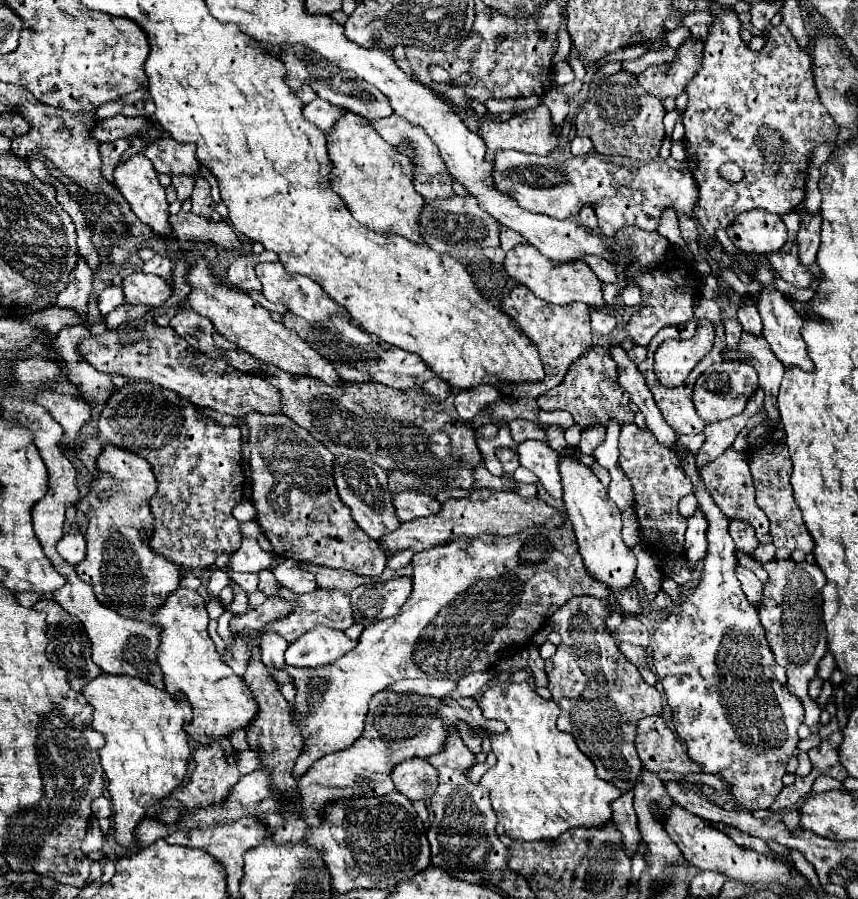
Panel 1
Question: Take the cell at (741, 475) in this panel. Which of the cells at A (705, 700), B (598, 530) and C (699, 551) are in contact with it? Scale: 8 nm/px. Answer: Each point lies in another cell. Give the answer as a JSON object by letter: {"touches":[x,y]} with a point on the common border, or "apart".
{"A":{"touches":[711,495]},"B":"apart","C":"apart"}

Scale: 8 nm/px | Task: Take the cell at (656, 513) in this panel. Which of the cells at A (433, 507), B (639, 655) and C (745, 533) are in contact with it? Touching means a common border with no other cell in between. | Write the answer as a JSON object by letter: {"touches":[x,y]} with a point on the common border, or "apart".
{"A":"apart","B":"apart","C":"apart"}

